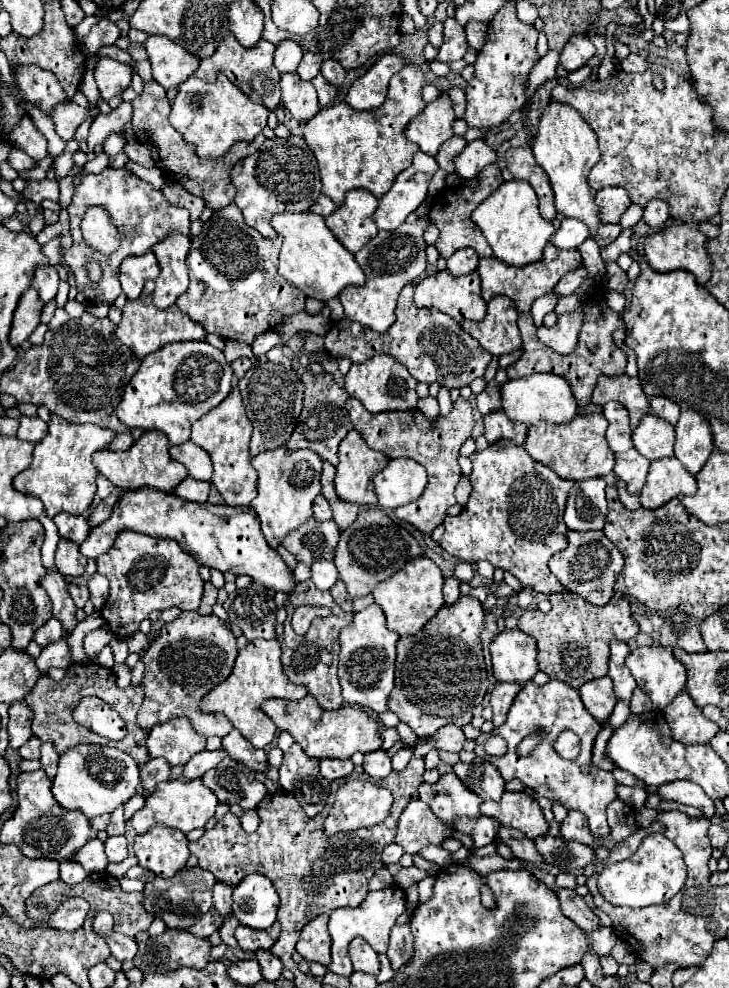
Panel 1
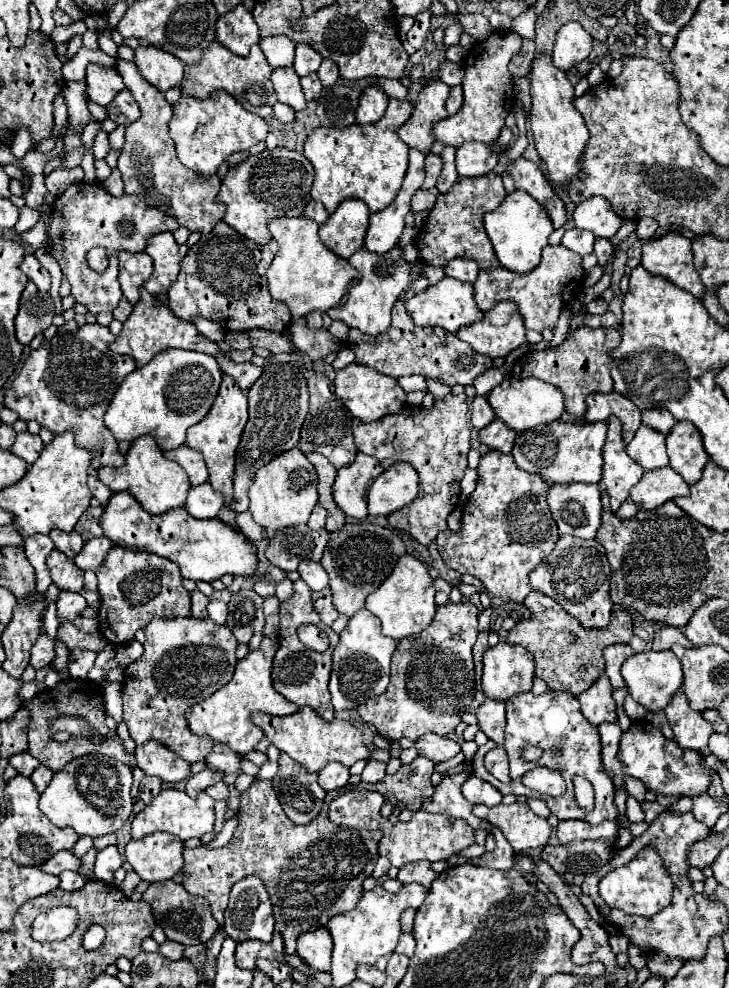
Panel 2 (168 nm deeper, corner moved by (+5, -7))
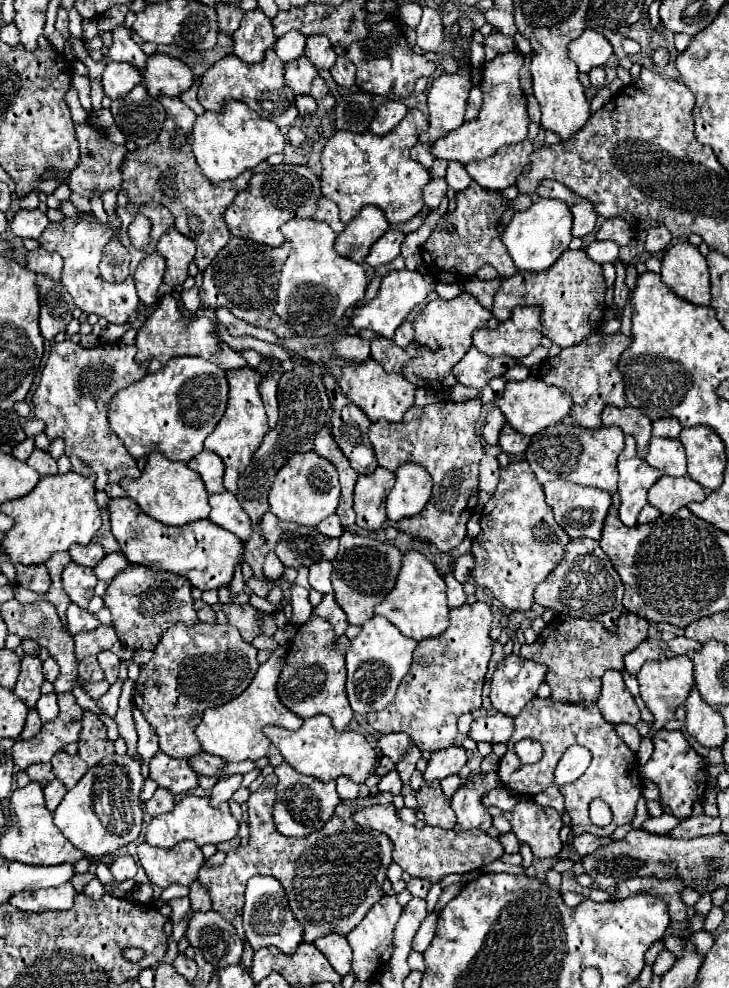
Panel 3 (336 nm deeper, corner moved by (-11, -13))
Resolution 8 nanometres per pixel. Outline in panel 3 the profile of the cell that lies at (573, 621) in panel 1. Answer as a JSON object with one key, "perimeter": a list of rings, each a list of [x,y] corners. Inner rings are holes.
{"perimeter":[[[624,613],[618,619],[618,633],[610,635],[600,623],[572,619],[570,615],[558,615],[552,623],[544,627],[538,635],[538,641],[526,643],[520,647],[520,657],[544,663],[548,667],[546,683],[552,689],[552,699],[562,703],[592,703],[600,697],[602,689],[602,675],[608,669],[624,669],[624,655],[636,649],[648,635],[648,621]]]}

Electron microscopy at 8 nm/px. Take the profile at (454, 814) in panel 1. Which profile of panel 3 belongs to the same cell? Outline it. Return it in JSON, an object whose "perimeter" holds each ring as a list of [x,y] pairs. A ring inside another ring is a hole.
{"perimeter":[[[484,773],[476,781],[468,781],[456,789],[452,795],[452,809],[456,813],[458,829],[482,829],[488,831],[492,827],[492,817],[482,803],[482,795],[492,787],[498,787],[500,779],[496,773]]]}

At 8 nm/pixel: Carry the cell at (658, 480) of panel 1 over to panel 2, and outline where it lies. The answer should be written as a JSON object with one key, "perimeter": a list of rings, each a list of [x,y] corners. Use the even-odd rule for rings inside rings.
{"perimeter":[[[670,467],[646,471],[642,479],[630,489],[630,499],[640,509],[660,507],[678,495],[688,495],[688,483]]]}

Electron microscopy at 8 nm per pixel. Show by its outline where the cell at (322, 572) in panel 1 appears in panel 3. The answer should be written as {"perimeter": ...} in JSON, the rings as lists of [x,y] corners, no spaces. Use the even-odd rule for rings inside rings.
{"perimeter":[[[322,559],[310,567],[310,585],[320,593],[332,593],[332,563]]]}

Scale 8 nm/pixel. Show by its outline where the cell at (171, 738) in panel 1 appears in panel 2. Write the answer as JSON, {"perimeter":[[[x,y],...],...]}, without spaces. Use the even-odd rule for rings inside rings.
{"perimeter":[[[156,741],[138,745],[134,757],[136,757],[136,765],[144,771],[144,775],[154,775],[170,783],[188,779],[190,765],[186,761],[180,761],[176,753],[172,753],[170,749],[164,749],[164,745]]]}

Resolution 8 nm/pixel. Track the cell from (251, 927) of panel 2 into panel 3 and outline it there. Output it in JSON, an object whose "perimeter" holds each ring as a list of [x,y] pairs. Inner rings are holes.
{"perimeter":[[[252,877],[248,881],[242,923],[244,923],[246,939],[254,951],[274,945],[284,953],[294,953],[294,949],[302,943],[302,927],[294,919],[294,915],[288,907],[286,893],[274,877]]]}

